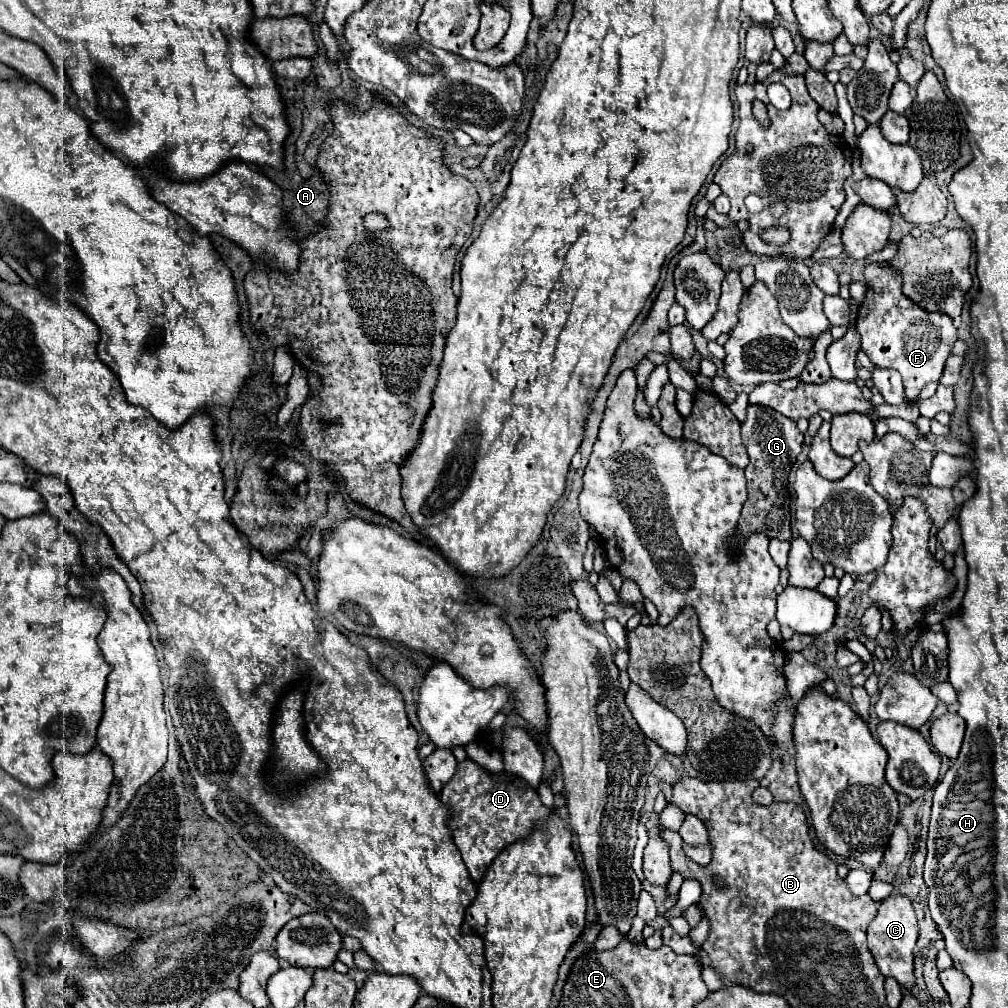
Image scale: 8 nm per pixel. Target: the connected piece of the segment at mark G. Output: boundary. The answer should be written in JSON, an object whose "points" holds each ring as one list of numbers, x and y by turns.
{"points":[[748,405,746,421,742,423,742,439,750,457,746,473,746,485,748,485,748,499,742,507,740,523,738,523,738,535,730,541,734,545,744,543,746,535,752,535,756,531,766,533,768,537,786,539,790,541,790,493,788,493,788,473,794,465,800,449,802,449,802,433,796,429,796,423,778,411,772,411,770,407,760,405]]}

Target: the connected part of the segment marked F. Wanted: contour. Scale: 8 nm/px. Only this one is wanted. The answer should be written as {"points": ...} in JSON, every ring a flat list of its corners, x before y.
{"points":[[888,263,866,265,866,299,856,317,856,331,862,339,862,351,876,367,898,369,904,383,904,397,916,403,926,383,942,377,944,363,958,339,952,319,944,313,926,313,914,301,902,295,902,277]]}

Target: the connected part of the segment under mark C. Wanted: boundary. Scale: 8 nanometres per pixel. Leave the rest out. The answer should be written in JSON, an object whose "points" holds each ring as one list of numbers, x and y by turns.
{"points":[[890,895,880,901,874,921,868,925,868,949,874,955,874,961,886,977,894,977,904,989,914,987,914,955,912,949,918,939,918,921,912,907,912,901,906,895]]}

